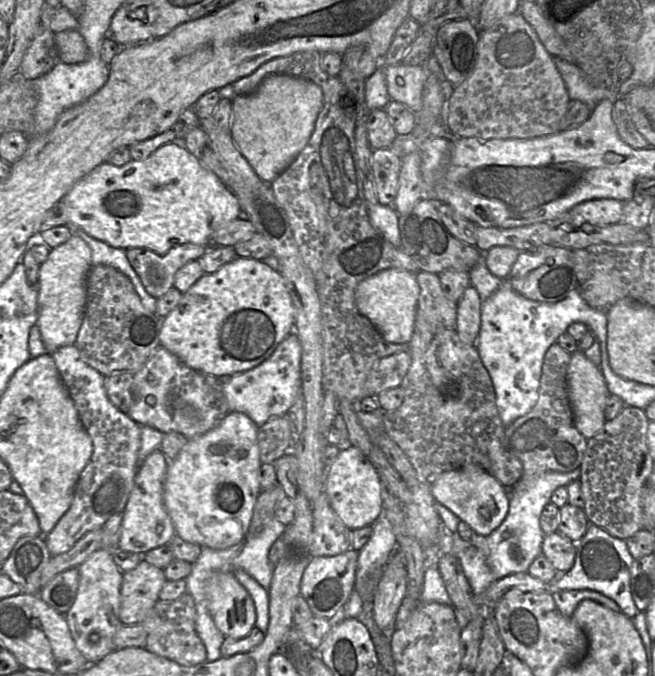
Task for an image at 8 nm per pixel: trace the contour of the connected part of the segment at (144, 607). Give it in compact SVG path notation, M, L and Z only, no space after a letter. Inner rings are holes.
M146 560L123 572L119 619L124 625L140 624L159 599L167 581L164 570Z

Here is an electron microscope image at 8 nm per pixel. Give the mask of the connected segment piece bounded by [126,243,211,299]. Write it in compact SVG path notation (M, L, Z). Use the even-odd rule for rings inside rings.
M188 243L173 247L163 255L146 248L130 248L126 250L126 256L145 290L157 299L174 287L175 275L180 268L200 259L209 248L211 244Z

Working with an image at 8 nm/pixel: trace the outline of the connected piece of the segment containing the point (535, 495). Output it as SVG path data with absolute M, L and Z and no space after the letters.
M580 468L571 472L546 472L537 478L520 479L509 491L509 511L501 525L486 537L488 546L487 563L495 578L528 572L531 563L542 555L544 534L540 517L544 507L550 503L553 492L560 486L580 479Z

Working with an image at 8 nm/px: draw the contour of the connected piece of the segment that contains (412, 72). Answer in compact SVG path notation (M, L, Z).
M403 63L385 65L384 73L391 100L419 113L423 107L423 90L428 77L426 66Z

